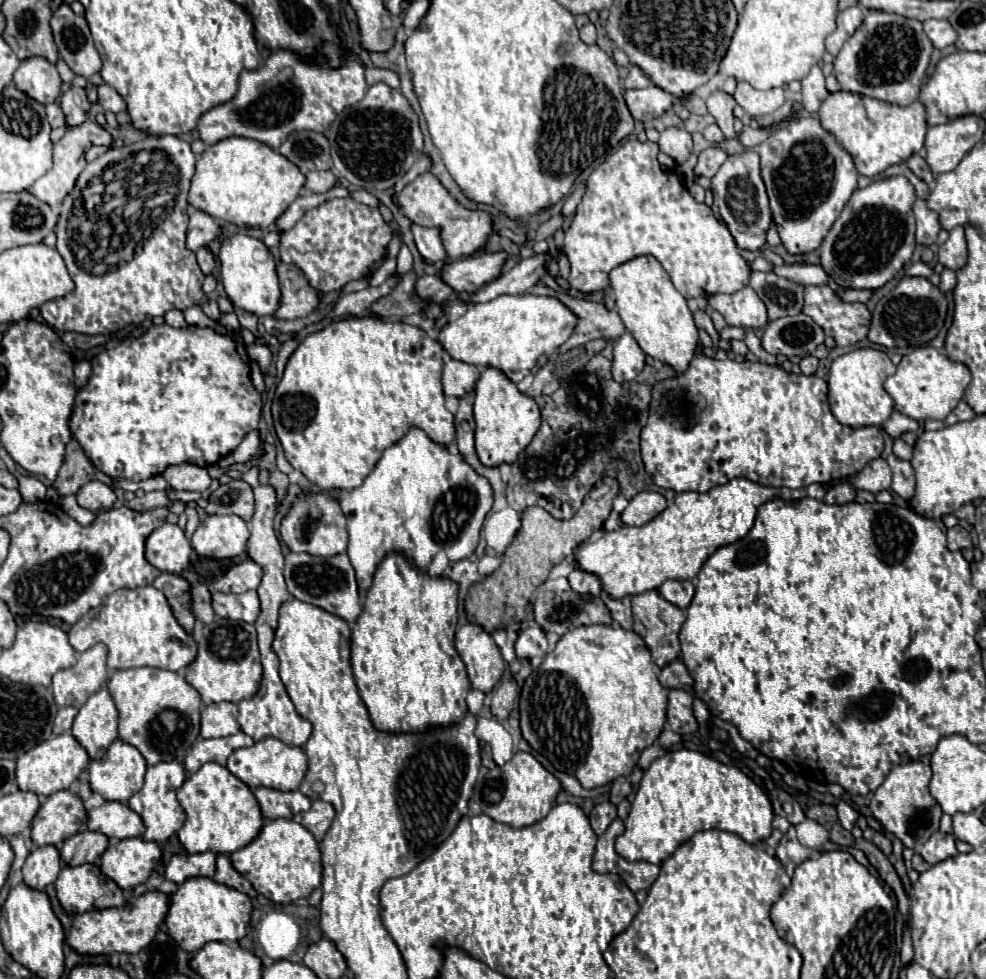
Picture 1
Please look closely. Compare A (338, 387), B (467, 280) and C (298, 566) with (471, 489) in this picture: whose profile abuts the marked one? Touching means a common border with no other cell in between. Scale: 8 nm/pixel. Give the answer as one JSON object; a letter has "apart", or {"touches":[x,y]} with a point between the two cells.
{"A":{"touches":[390,446]},"B":"apart","C":{"touches":[354,573]}}

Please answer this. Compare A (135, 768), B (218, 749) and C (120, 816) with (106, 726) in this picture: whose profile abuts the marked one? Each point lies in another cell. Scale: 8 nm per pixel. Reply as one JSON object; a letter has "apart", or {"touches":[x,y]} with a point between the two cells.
{"A":{"touches":[105,752]},"B":"apart","C":"apart"}

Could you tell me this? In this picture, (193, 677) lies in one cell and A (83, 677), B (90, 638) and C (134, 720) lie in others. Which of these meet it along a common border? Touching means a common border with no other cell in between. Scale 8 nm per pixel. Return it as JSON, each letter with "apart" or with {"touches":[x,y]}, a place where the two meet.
{"A":"apart","B":{"touches":[197,649]},"C":{"touches":[196,690]}}

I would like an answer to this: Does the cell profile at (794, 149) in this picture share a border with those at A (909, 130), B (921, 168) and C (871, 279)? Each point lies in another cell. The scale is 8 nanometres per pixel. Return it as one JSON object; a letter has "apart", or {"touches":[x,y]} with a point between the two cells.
{"A":{"touches":[839,143]},"B":"apart","C":{"touches":[836,219]}}

